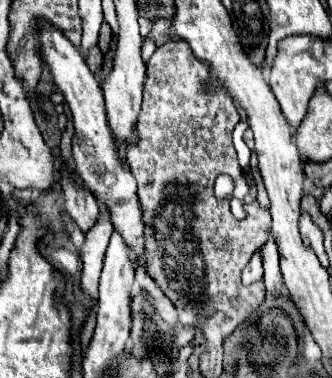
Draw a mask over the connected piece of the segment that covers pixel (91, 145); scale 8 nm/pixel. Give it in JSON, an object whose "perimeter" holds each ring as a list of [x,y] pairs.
{"perimeter":[[[43,22],[39,28],[39,42],[41,42],[43,60],[51,68],[55,84],[63,92],[65,102],[69,104],[73,116],[75,134],[73,134],[71,152],[75,160],[73,162],[75,172],[79,172],[79,178],[83,180],[85,188],[95,196],[95,200],[107,208],[115,232],[119,232],[123,236],[123,242],[127,242],[127,248],[131,252],[131,262],[147,268],[143,214],[137,198],[137,184],[127,160],[121,160],[119,156],[119,148],[115,144],[115,136],[111,136],[111,128],[107,128],[107,112],[105,112],[101,86],[95,80],[93,72],[87,68],[81,52],[57,28],[51,28],[47,22]]]}

